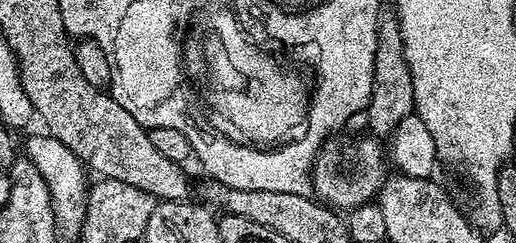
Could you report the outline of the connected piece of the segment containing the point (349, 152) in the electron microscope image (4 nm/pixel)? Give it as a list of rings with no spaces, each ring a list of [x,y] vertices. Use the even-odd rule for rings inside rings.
[[[373,135],[350,138],[343,146],[338,138],[331,138],[318,149],[312,169],[312,188],[330,208],[351,210],[371,203],[384,184],[382,176],[382,148]],[[363,139],[363,140],[362,140]]]

